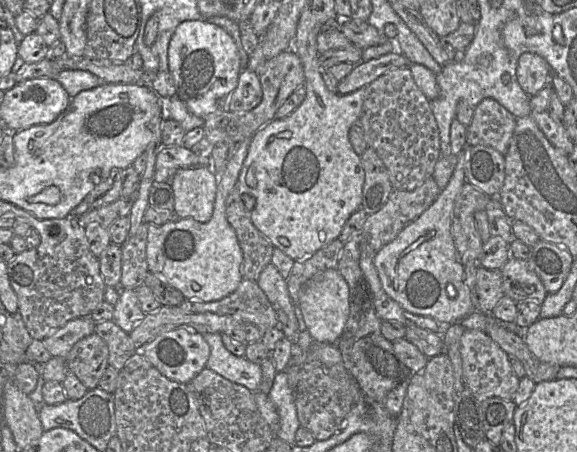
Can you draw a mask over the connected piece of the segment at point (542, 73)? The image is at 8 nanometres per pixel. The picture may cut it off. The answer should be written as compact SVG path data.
M526 52L521 54L516 69L517 81L528 96L536 95L550 83L551 69L541 56Z

